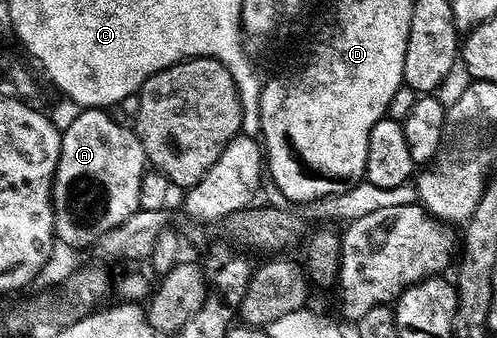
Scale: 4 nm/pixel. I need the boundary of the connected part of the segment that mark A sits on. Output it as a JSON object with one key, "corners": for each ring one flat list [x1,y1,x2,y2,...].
{"corners":[[89,108,78,113,64,127,61,132,61,154,57,162,57,170,55,177,51,183,51,205,53,206,53,222,55,223,55,235,60,245,68,244,71,248,83,248,86,246,94,246,103,234,109,234,109,230,113,230,113,226,121,226,121,222,125,222,125,218,129,218,132,214,139,211,139,195,141,194,141,178,145,169,148,167,147,155,141,146,141,142,135,136,134,131,130,127,127,128,123,124,118,124,110,115,110,111,101,108]]}

